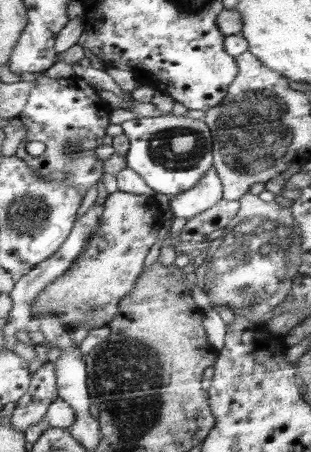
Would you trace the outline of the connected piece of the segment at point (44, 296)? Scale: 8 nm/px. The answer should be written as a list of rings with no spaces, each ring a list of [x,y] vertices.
[[[115,191],[108,194],[102,207],[97,231],[88,248],[84,248],[84,254],[33,301],[35,316],[55,314],[69,331],[81,326],[89,326],[89,330],[108,326],[118,315],[124,297],[136,286],[143,260],[159,238],[161,210],[154,196]]]

